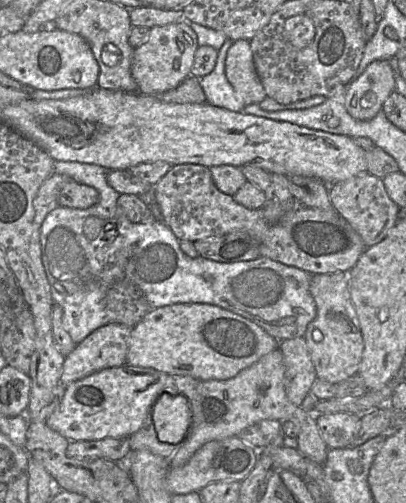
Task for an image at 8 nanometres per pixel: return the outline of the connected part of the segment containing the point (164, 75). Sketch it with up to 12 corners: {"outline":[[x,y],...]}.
{"outline":[[185,20],[150,28],[131,75],[142,94],[174,89],[198,48]]}

